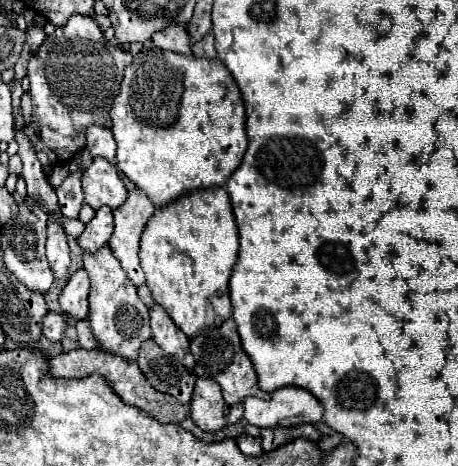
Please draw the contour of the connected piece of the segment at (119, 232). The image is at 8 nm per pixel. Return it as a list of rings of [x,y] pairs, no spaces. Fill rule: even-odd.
[[[141,189],[129,191],[127,201],[113,211],[115,231],[109,239],[109,245],[111,245],[113,255],[121,261],[121,267],[127,273],[127,277],[137,287],[145,283],[145,275],[143,275],[143,269],[139,265],[139,255],[137,255],[139,239],[141,239],[143,227],[147,225],[153,213],[155,213],[155,205]]]

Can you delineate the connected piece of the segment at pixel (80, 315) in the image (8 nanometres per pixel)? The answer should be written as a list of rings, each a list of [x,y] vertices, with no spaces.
[[[79,269],[71,275],[67,285],[63,287],[59,295],[59,305],[65,315],[77,321],[87,319],[87,313],[89,313],[87,297],[89,297],[89,277],[87,277],[87,271]]]

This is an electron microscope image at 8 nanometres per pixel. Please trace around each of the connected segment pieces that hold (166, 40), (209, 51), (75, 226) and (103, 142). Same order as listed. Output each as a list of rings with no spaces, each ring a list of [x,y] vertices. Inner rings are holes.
[[[167,25],[153,35],[153,43],[159,49],[169,49],[181,55],[191,55],[191,37],[185,25]]]
[[[207,33],[201,41],[195,41],[193,43],[193,55],[197,55],[197,57],[217,57],[217,51],[215,51],[215,39],[213,39],[213,35],[211,33]]]
[[[61,217],[61,223],[63,223],[63,227],[65,227],[65,233],[69,235],[69,237],[73,237],[73,239],[77,239],[79,237],[79,233],[85,229],[85,223],[81,223],[79,219],[65,219],[65,217]]]
[[[99,125],[87,127],[87,149],[91,151],[93,157],[103,157],[115,163],[115,147],[117,145],[111,129],[99,127]]]

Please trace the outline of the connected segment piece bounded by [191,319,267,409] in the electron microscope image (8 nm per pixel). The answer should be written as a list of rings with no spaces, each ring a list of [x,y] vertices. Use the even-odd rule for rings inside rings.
[[[227,319],[219,327],[207,329],[201,335],[193,337],[191,339],[191,353],[195,357],[195,375],[197,377],[209,377],[209,379],[219,383],[227,409],[235,403],[241,403],[247,395],[267,397],[267,393],[263,393],[257,385],[257,375],[255,375],[253,363],[241,347],[241,339],[239,339],[237,325],[233,319]]]

